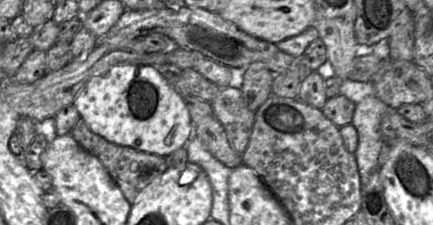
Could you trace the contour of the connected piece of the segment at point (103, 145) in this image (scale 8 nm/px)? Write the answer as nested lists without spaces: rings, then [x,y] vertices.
[[[81,118],[76,122],[70,134],[83,149],[101,161],[131,205],[147,185],[168,169],[165,157],[114,144],[95,134]]]

